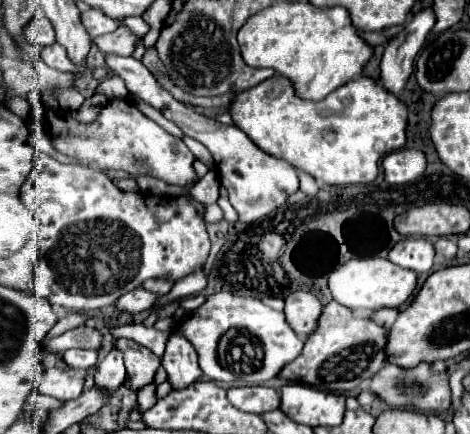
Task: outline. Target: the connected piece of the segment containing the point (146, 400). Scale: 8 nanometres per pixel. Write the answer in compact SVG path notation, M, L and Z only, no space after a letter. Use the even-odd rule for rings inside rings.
M152 382L152 384L148 384L146 388L142 388L138 392L138 408L140 408L140 412L144 412L144 408L152 406L156 400L158 400L156 398L156 384Z

